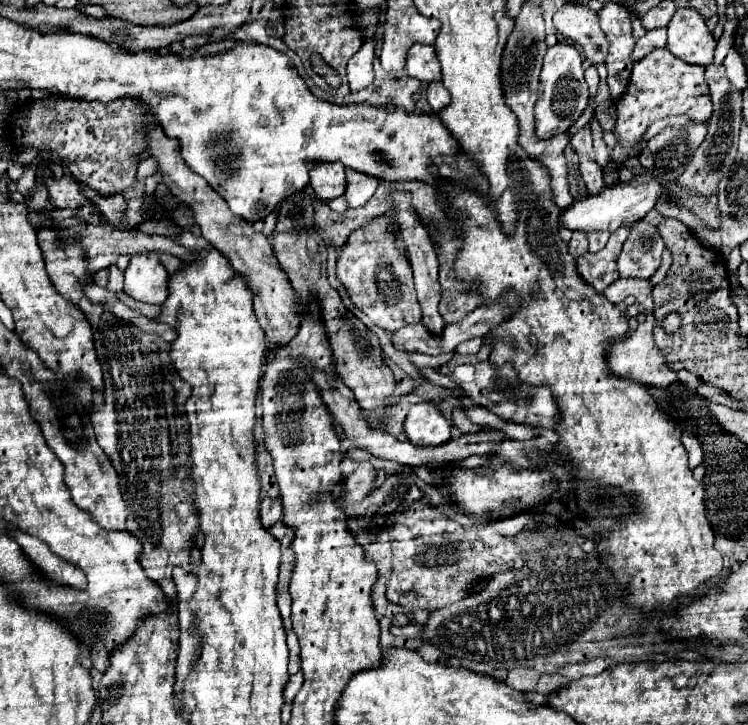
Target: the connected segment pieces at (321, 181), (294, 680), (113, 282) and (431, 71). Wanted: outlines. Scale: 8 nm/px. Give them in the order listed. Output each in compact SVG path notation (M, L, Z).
M320 163L320 165L312 167L310 187L314 189L318 199L328 201L328 199L344 195L344 191L346 191L344 169L346 167L340 163Z
M298 671L296 675L290 677L290 681L286 683L286 689L284 689L284 701L286 703L292 703L292 699L298 695L298 691L302 689L302 683L304 683L304 673Z
M110 265L108 267L108 285L106 285L106 289L108 291L122 291L122 283L124 283L124 273L116 265Z
M414 43L408 49L408 57L406 57L406 67L410 77L418 79L418 81L440 81L440 63L436 59L434 47L432 45L420 45Z

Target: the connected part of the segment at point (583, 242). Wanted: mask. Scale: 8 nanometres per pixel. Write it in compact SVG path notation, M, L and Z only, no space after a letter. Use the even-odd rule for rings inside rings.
M574 231L572 233L572 239L568 243L570 247L570 255L572 257L580 257L588 251L588 239L586 239L586 233L580 233L580 231Z

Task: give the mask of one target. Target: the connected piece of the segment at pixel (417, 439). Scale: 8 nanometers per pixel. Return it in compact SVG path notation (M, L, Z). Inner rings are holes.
M416 403L404 421L406 437L414 445L442 445L452 439L452 423L432 403Z

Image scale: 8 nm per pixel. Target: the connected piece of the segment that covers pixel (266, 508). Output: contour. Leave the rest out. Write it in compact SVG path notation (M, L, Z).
M264 497L260 503L260 519L266 529L274 525L282 517L282 503L278 497Z

